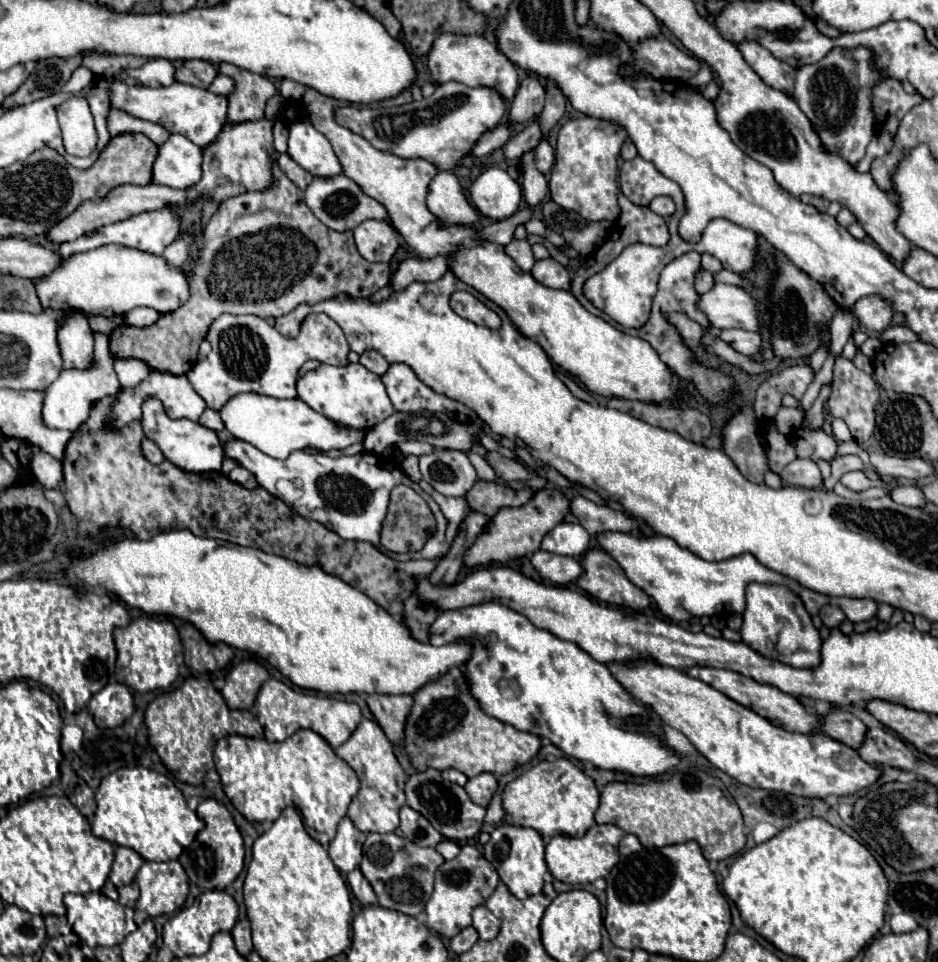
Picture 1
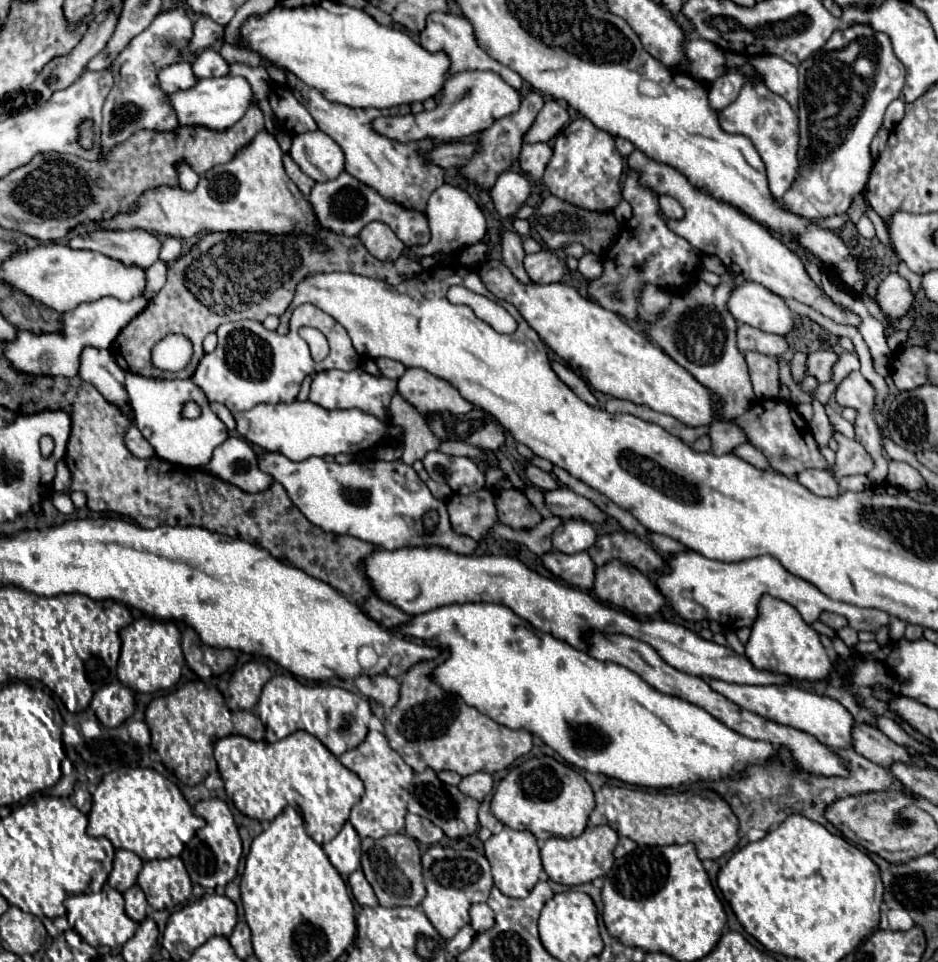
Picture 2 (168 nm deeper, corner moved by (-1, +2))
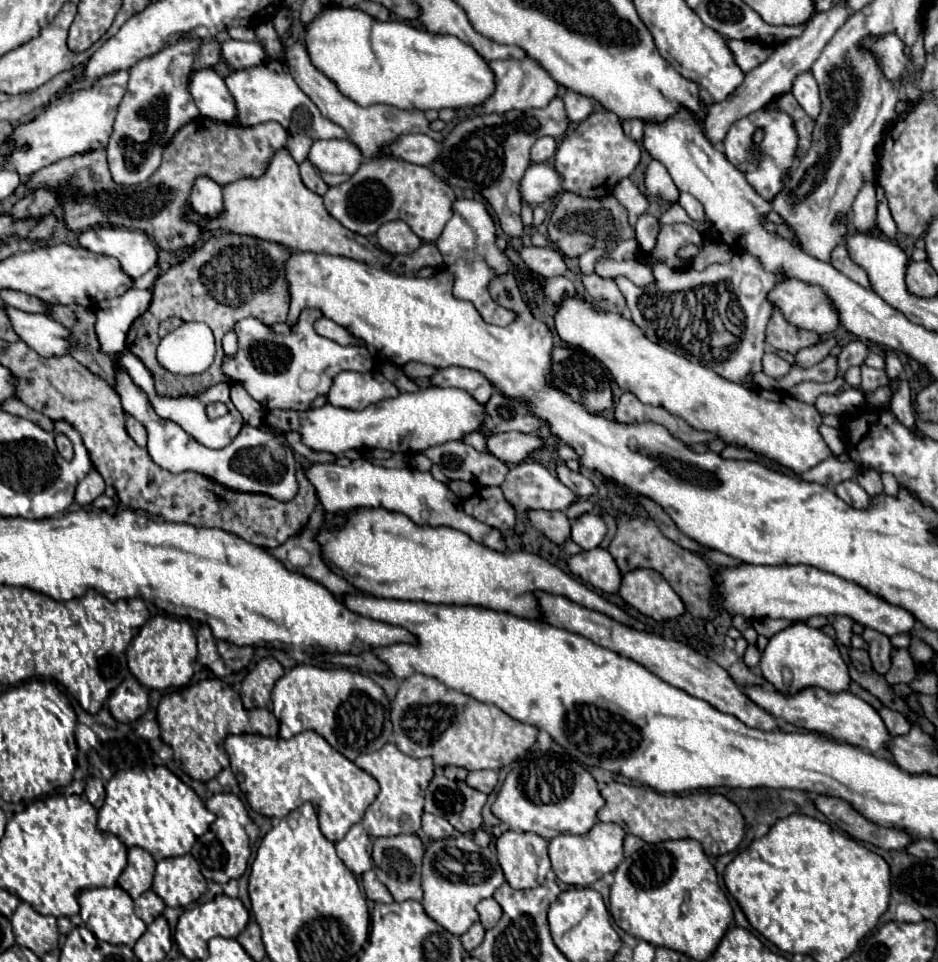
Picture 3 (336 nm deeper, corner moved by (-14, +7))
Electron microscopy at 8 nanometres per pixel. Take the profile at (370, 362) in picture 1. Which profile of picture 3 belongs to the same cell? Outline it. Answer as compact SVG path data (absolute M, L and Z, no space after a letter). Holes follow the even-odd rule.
M408 361L402 371L410 377L410 379L420 379L420 377L430 377L436 373L436 367L424 365L424 363L416 363L416 361Z

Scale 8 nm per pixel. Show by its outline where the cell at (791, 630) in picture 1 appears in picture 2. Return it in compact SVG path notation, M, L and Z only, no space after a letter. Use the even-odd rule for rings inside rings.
M773 596L761 598L759 618L751 628L751 638L745 646L745 654L757 670L785 674L795 682L815 684L827 680L833 674L833 662L827 656L823 644L819 642L819 634L809 624L803 622L803 618L793 606Z

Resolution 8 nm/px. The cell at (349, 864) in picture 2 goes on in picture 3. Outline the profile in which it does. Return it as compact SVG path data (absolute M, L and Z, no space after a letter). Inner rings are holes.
M356 823L342 841L336 843L338 857L344 861L344 865L356 873L362 875L368 869L372 869L372 839L366 835L364 827Z

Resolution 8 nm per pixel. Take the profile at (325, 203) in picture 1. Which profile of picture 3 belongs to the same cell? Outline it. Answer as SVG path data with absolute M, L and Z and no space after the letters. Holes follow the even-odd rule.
M382 157L364 161L348 181L330 187L324 195L324 207L346 229L364 237L372 237L380 225L400 219L408 223L422 241L434 243L452 217L454 199L456 195L450 185L440 181L430 167Z

